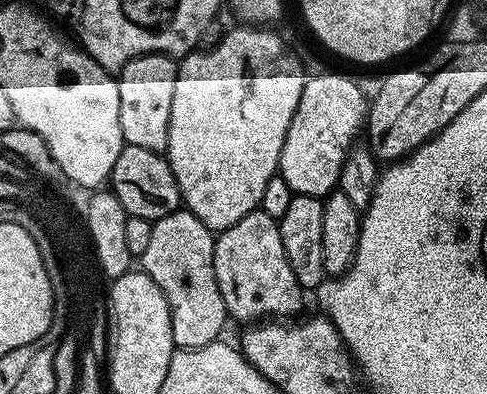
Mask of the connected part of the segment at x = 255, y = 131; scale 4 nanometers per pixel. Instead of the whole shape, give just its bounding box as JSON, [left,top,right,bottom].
[164,24,307,232]

